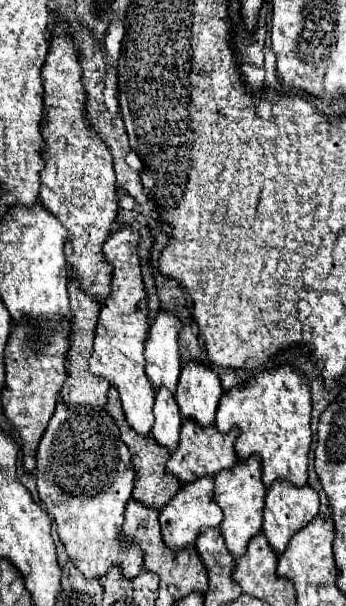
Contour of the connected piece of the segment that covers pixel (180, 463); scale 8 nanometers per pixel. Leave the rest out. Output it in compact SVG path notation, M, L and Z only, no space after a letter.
M183 423L181 427L181 439L177 449L171 453L171 459L167 461L167 471L173 473L181 483L195 481L199 477L213 477L221 469L229 469L237 463L237 453L235 453L235 439L239 431L231 429L229 433L217 431L217 427L197 427L197 423Z

